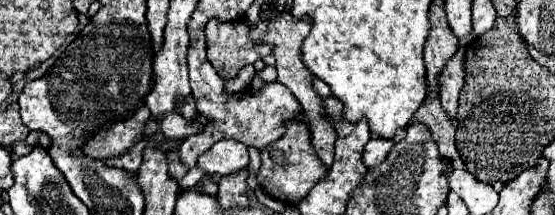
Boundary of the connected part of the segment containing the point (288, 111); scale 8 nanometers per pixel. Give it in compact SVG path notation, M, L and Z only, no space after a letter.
M195 37L193 51L189 51L189 79L193 89L193 99L197 101L197 111L209 119L209 123L203 127L201 133L193 135L179 147L179 155L183 157L183 163L187 163L187 169L195 167L197 155L211 149L221 139L237 139L245 143L247 147L263 149L267 143L277 141L277 137L283 135L285 127L283 123L287 119L293 119L295 113L301 111L299 101L293 97L293 93L287 87L281 87L281 83L269 83L263 91L257 95L247 95L237 99L235 95L225 95L225 79L217 75L213 65L207 59L205 53L205 37Z

